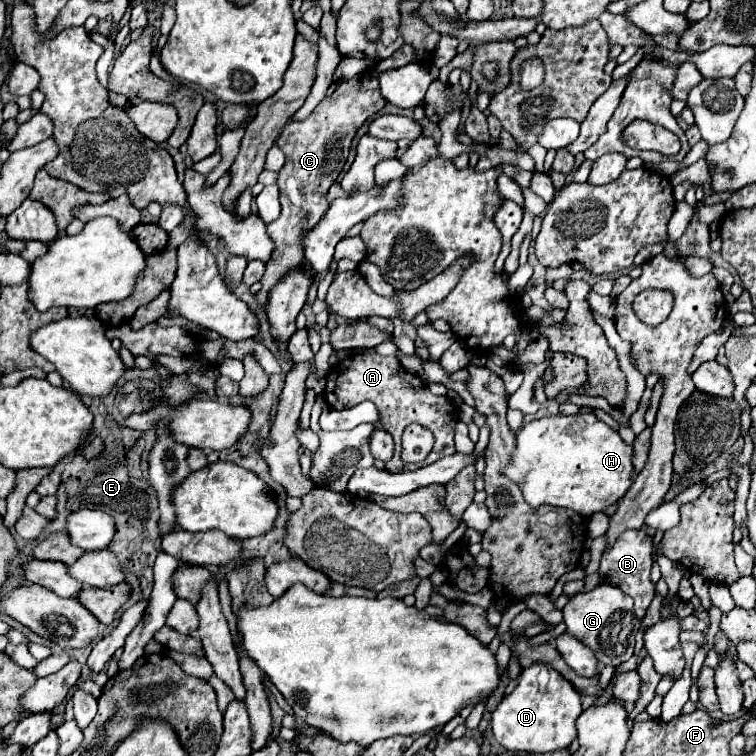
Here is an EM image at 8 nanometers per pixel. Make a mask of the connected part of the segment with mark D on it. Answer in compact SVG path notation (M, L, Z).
M531 665L523 669L519 685L505 695L505 699L497 705L491 729L499 745L509 751L527 751L527 753L547 753L567 749L577 739L575 719L581 715L581 695L571 687L567 679L563 679L555 669L549 669L549 683L545 689L539 689L537 675L541 665Z

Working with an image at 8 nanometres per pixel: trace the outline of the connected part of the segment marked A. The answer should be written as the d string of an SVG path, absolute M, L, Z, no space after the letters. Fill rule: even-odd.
M377 353L347 355L327 375L327 389L325 389L324 395L327 403L335 409L347 409L347 407L353 407L353 405L361 403L363 399L369 399L377 405L377 409L381 413L381 421L383 423L393 423L393 433L391 435L395 439L395 453L393 453L393 459L387 461L387 465L385 465L385 469L389 473L403 471L403 469L395 469L395 467L417 469L421 465L433 463L435 459L441 459L445 455L455 453L453 429L459 421L459 409L447 397L433 395L427 389L427 385L423 383L421 377L417 377L417 375L413 375L413 373L409 373L401 367L401 363L397 361L395 355L389 355L389 357L383 357L383 355L377 355ZM411 423L419 423L423 427L429 427L435 435L435 447L431 451L431 459L425 459L423 463L405 463L399 455L399 427L407 427Z

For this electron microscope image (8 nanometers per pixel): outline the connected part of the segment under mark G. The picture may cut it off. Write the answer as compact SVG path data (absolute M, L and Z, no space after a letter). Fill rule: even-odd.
M597 585L593 591L577 593L569 599L563 607L563 623L567 625L567 633L579 639L583 645L591 647L595 657L603 665L619 665L633 655L635 649L635 635L641 627L641 619L635 619L633 599L611 585Z

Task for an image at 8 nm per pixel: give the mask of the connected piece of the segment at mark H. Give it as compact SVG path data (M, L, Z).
M577 413L577 415L553 415L541 417L525 423L517 433L517 449L513 453L511 465L503 469L503 473L521 485L525 501L531 507L553 505L565 507L571 511L589 517L595 511L603 511L615 505L633 483L633 447L627 445L615 429L599 421L593 413Z

